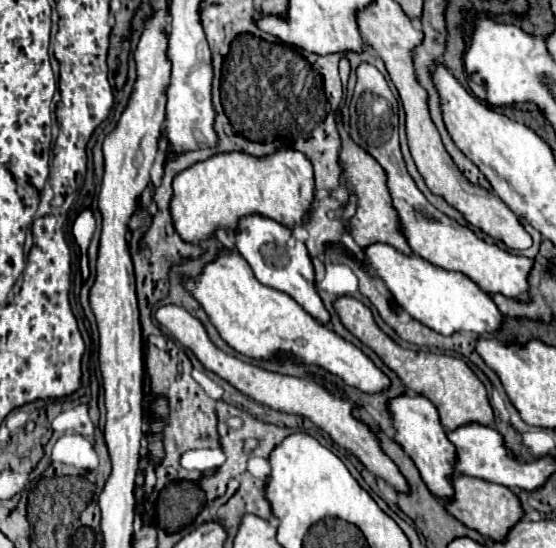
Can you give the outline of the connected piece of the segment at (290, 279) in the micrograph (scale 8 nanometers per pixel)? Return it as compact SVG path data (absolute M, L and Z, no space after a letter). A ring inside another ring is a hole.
M248 215L248 217L240 219L240 231L236 233L236 249L248 261L256 279L262 285L284 291L322 325L330 323L330 313L326 311L326 307L316 291L314 265L308 255L308 249L302 241L292 237L292 231L288 227L284 227L272 219L260 217L260 215ZM290 239L292 239L292 245L288 245Z

